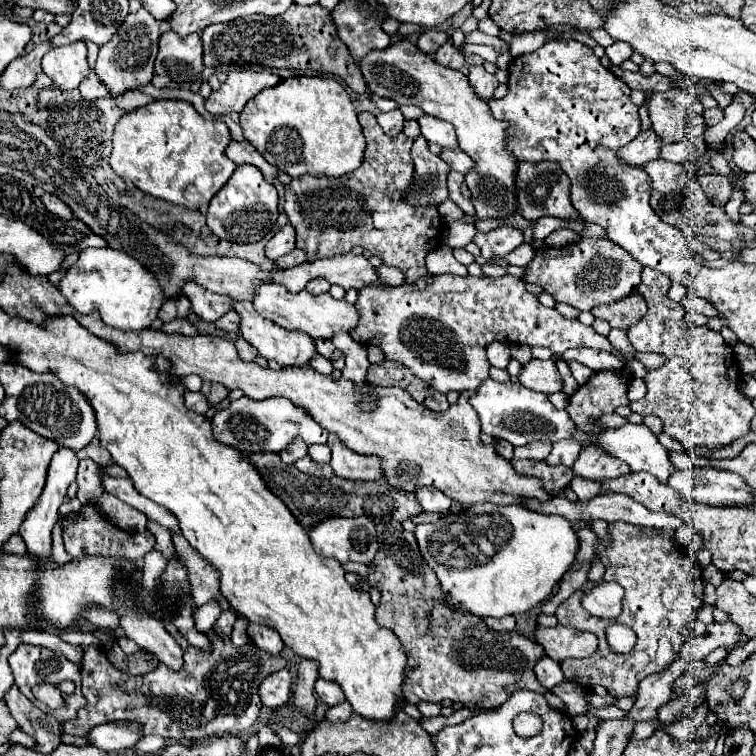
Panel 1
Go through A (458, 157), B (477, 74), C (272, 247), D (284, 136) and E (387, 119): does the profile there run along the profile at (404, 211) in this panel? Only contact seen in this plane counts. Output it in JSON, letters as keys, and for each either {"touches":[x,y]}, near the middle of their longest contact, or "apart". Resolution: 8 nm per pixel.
{"A":"apart","B":"apart","C":{"touches":[295,233]},"D":{"touches":[344,173]},"E":{"touches":[383,130]}}

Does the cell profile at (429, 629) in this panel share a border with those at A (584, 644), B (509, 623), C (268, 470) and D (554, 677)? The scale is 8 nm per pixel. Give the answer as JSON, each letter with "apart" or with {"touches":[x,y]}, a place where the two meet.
{"A":{"touches":[541,645]},"B":{"touches":[496,630]},"C":{"touches":[389,521]},"D":{"touches":[535,674]}}

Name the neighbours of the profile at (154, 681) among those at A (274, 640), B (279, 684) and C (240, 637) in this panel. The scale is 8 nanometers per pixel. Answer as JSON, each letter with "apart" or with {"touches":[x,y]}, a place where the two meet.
{"A":{"touches":[265,650]},"B":{"touches":[261,682]},"C":{"touches":[235,644]}}

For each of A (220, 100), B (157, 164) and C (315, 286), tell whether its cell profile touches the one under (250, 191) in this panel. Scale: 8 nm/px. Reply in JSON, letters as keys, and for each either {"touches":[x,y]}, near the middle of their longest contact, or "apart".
{"A":"apart","B":{"touches":[220,189]},"C":"apart"}

